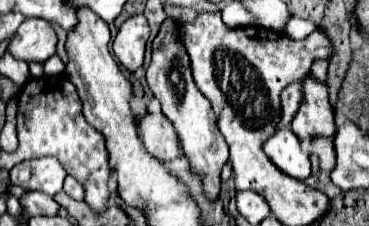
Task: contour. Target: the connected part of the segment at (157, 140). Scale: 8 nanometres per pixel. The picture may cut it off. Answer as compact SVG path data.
M161 113L139 115L137 129L145 149L159 161L171 161L175 157L181 157L179 139L173 131L173 125Z

